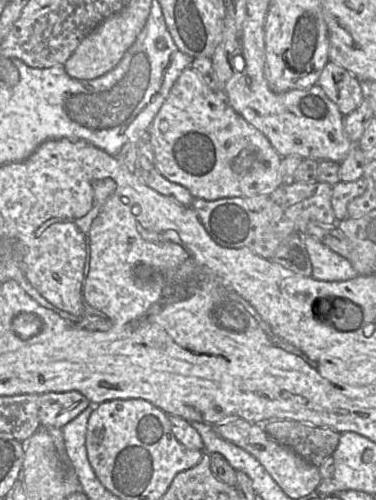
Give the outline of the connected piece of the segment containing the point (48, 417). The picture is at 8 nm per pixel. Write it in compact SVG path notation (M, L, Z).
M77 391L39 394L38 418L41 427L62 428L89 405L90 401Z

